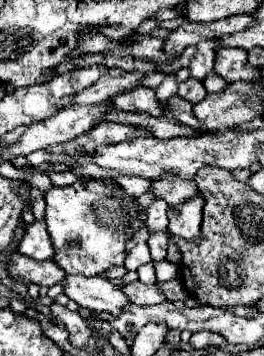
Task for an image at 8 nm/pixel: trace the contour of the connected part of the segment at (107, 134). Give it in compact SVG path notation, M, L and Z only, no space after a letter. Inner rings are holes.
M101 122L97 124L97 128L89 130L89 138L84 138L83 142L79 141L79 146L83 146L81 150L84 155L91 155L94 147L108 144L119 144L131 138L139 138L139 136L149 136L147 130L129 126L129 124L113 124L113 122Z

